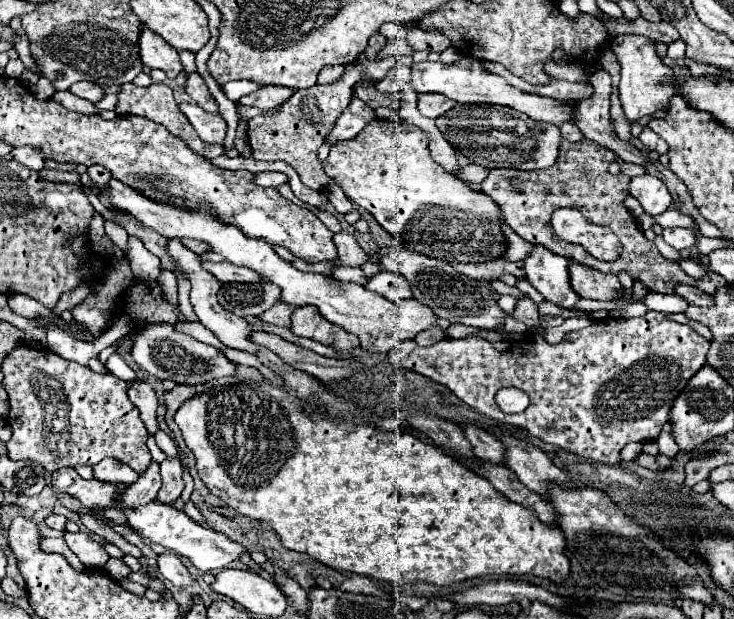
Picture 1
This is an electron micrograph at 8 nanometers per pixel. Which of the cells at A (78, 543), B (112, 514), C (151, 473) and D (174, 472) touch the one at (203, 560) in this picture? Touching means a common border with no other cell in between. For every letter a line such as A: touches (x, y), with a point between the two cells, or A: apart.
A: apart
B: touches (123, 514)
C: touches (134, 505)
D: touches (164, 502)

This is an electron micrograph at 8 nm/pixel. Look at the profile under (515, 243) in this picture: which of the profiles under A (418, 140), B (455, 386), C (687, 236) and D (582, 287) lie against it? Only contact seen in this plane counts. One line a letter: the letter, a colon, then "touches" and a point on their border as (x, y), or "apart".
A: touches (505, 240)
B: apart
C: apart
D: apart

